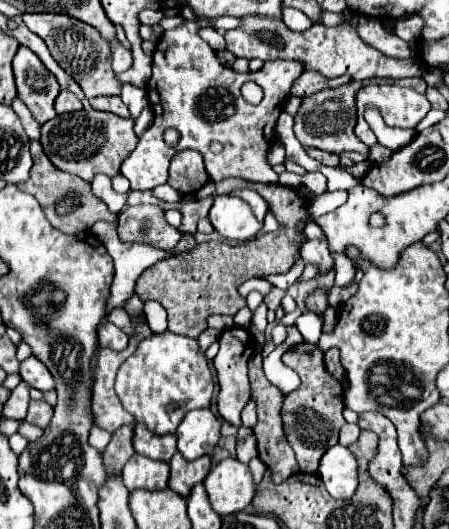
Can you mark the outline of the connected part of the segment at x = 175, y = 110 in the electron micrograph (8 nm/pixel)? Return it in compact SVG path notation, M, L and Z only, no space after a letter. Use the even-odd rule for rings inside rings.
M184 21L184 25L164 31L162 37L156 43L156 51L154 51L154 61L152 61L152 79L146 87L148 91L148 99L150 99L150 107L154 111L154 123L152 127L140 137L138 147L132 151L132 155L122 163L122 175L130 181L130 189L154 189L160 183L166 183L166 175L168 175L168 163L170 159L184 149L196 149L204 155L206 161L206 171L210 175L212 181L222 181L226 177L240 177L246 181L258 181L258 183L276 183L278 175L274 175L266 155L270 145L276 139L276 119L278 113L284 109L284 103L288 99L288 89L292 87L292 81L304 71L300 69L300 65L296 65L296 61L266 61L266 65L258 71L258 73L236 73L230 67L224 67L218 59L214 49L198 35L200 27L194 21ZM246 81L256 81L262 91L264 97L258 105L250 105L244 101L244 97L240 95L240 87ZM166 129L176 129L180 133L180 139L176 145L168 145L164 141L164 131ZM212 141L220 141L224 145L224 149L216 155L210 151L210 143Z

